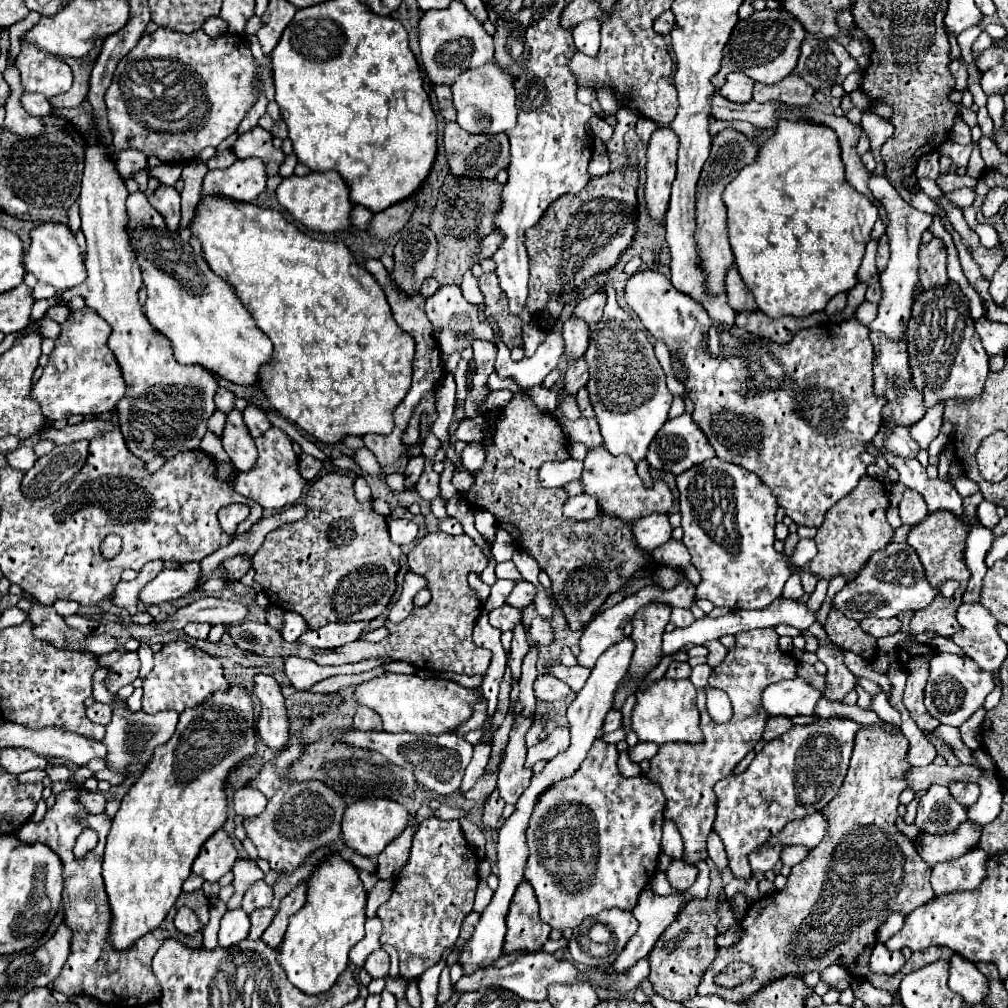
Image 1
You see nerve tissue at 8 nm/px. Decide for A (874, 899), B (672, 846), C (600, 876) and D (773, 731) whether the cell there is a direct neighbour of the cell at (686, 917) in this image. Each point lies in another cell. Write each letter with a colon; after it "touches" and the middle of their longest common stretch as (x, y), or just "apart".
A: touches (706, 971)
B: apart
C: apart
D: apart

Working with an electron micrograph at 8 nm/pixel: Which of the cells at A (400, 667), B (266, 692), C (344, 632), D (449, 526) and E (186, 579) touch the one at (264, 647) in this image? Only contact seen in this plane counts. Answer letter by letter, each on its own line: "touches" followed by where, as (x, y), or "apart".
A: touches (406, 662)
B: apart
C: touches (326, 648)
D: touches (449, 533)
E: apart

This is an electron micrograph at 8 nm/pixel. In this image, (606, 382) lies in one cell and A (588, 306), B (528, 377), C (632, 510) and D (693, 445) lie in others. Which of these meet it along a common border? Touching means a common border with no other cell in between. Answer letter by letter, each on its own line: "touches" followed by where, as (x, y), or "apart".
A: touches (601, 316)
B: apart
C: touches (618, 454)
D: touches (653, 438)

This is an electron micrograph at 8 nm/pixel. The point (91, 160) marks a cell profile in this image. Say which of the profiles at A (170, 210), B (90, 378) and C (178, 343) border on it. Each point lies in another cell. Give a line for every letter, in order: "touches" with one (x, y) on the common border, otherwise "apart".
A: apart
B: touches (111, 352)
C: touches (171, 347)

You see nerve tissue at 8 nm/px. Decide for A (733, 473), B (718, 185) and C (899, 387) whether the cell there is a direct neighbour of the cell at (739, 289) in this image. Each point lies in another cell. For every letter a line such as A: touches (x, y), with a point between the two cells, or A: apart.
A: apart
B: touches (725, 275)
C: apart

